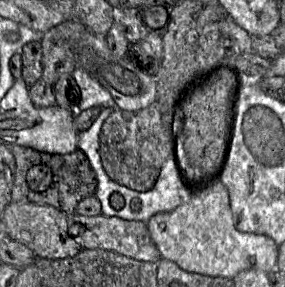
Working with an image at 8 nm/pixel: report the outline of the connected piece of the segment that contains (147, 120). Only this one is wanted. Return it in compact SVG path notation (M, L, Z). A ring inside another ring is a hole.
M157 102L137 112L114 109L99 133L99 154L106 174L138 192L151 190L164 162L170 158L170 126L165 126Z

